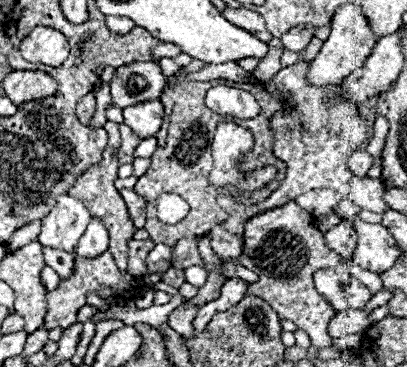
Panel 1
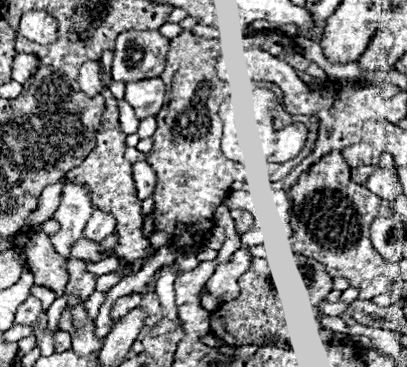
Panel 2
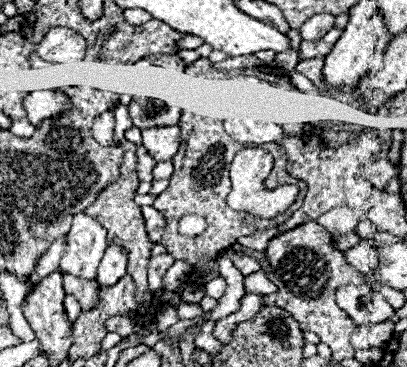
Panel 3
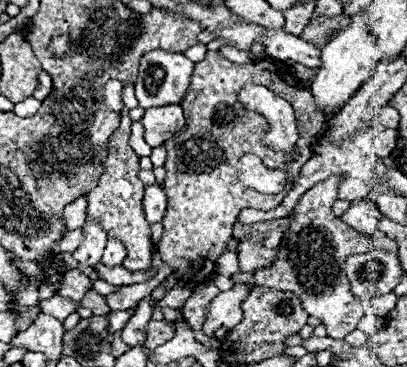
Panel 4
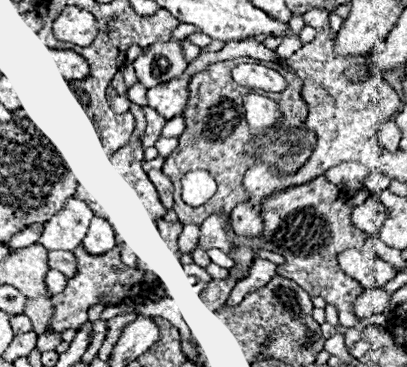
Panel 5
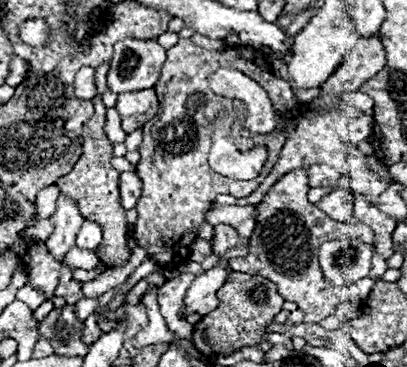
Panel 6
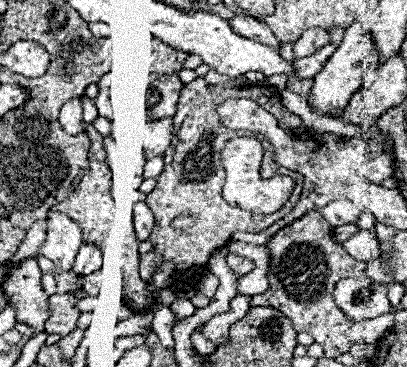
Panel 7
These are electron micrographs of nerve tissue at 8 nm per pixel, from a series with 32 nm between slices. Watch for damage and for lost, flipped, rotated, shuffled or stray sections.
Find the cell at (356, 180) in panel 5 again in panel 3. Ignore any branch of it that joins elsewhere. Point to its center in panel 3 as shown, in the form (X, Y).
(340, 221)

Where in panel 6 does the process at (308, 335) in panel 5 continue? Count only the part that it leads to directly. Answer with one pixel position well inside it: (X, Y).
(247, 303)

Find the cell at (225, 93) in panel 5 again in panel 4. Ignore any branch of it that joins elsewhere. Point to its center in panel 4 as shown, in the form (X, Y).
(203, 187)

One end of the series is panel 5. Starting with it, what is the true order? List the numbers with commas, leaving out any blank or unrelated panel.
5, 1, 3, 7, 2, 6, 4

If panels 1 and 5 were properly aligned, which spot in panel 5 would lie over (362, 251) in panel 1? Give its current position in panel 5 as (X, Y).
(389, 227)

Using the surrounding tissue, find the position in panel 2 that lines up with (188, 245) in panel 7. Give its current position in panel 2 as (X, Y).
(191, 200)

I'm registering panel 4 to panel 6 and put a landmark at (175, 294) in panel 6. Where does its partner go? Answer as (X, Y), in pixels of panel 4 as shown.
(202, 307)

